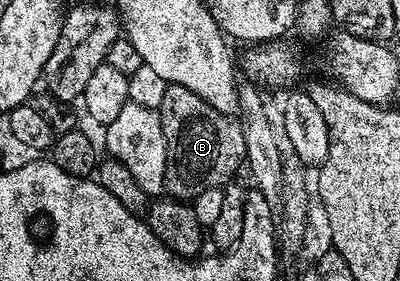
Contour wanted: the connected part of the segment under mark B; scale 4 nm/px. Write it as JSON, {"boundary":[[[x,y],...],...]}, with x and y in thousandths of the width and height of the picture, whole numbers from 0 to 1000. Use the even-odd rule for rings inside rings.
{"boundary":[[[420,299],[393,395],[418,512],[413,673],[440,715],[485,719],[503,680],[558,673],[580,655],[588,612],[613,587],[618,512],[608,445],[585,413],[533,384],[473,310]]]}

